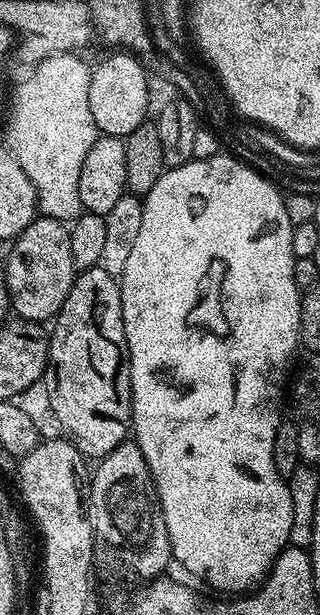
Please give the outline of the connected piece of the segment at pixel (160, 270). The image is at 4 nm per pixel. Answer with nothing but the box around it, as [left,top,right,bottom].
[119,155,301,595]

